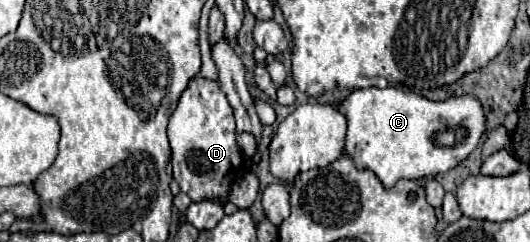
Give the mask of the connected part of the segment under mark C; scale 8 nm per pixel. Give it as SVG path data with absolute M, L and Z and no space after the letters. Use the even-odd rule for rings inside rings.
M367 87L351 91L337 103L337 109L347 119L343 153L357 169L373 171L385 189L391 189L399 179L419 181L453 169L477 147L485 131L483 107L471 95L429 101L409 89ZM447 129L455 131L455 143L451 147L437 145L435 135Z

